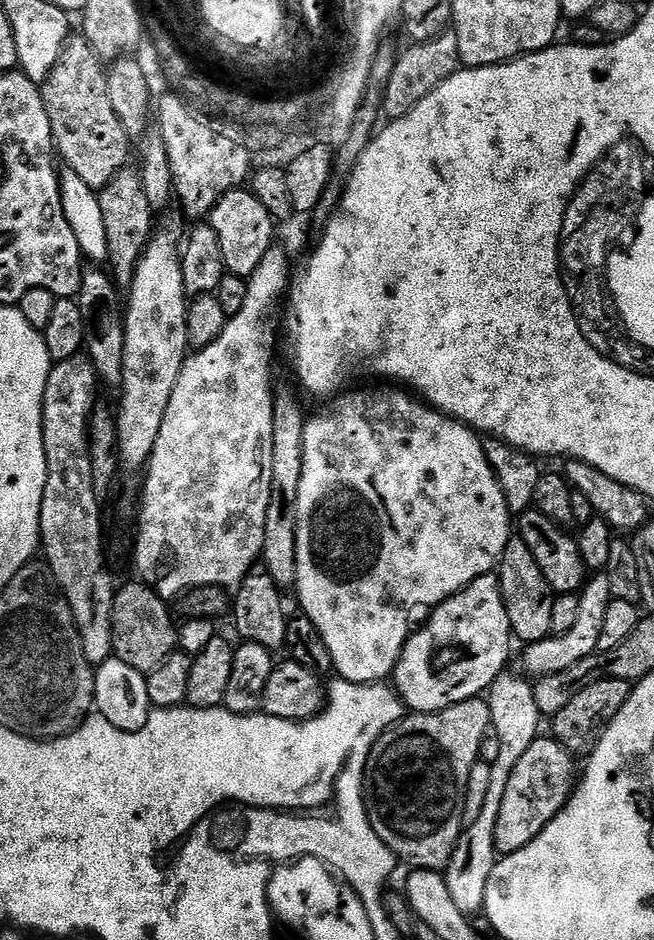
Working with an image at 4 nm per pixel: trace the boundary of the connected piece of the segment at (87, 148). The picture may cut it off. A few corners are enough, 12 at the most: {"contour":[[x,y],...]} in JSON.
{"contour":[[83,35],[39,85],[55,155],[86,186],[129,163],[108,73]]}

